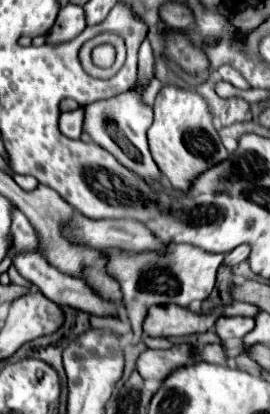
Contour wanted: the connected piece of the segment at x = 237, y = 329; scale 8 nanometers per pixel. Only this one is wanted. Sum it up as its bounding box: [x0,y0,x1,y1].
[216,316,254,342]

